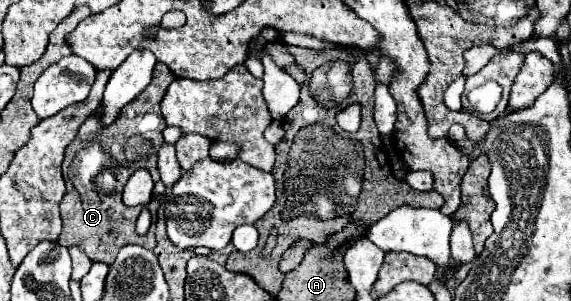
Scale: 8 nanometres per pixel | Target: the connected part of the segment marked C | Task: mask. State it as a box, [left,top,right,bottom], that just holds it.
[59,62,175,264]

